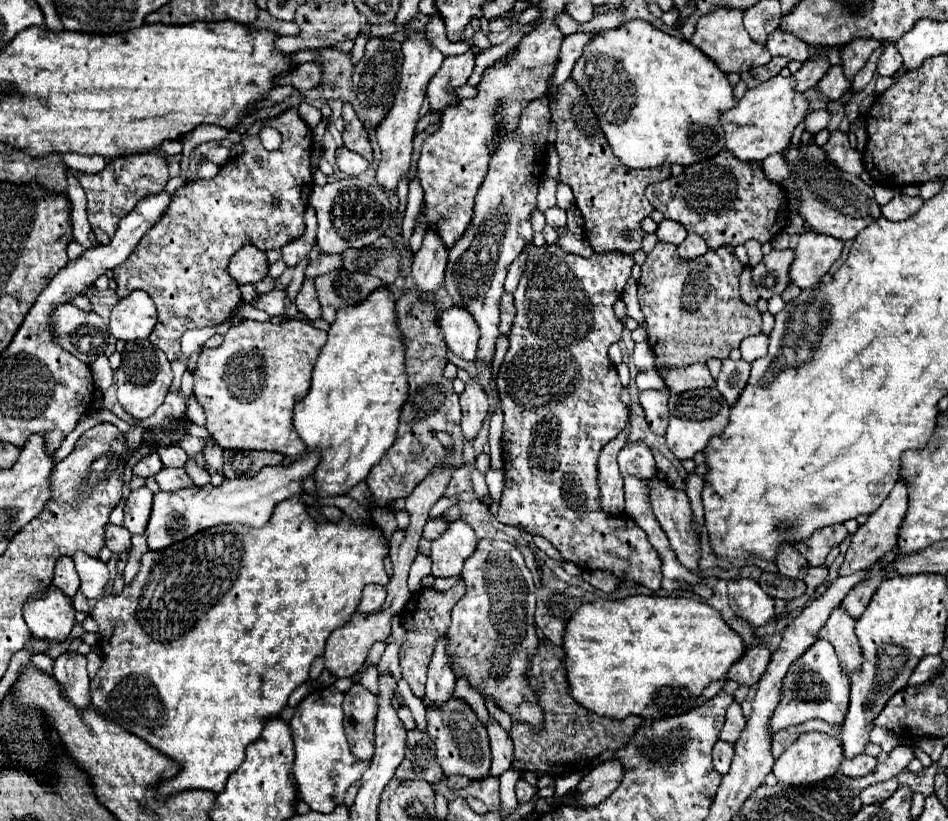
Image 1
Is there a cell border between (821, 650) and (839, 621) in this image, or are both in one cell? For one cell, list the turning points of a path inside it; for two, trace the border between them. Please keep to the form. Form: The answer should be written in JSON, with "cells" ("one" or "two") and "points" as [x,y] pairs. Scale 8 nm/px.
{"cells":"two","points":[[818,639],[827,640],[827,642],[833,645],[843,670],[851,678]]}

